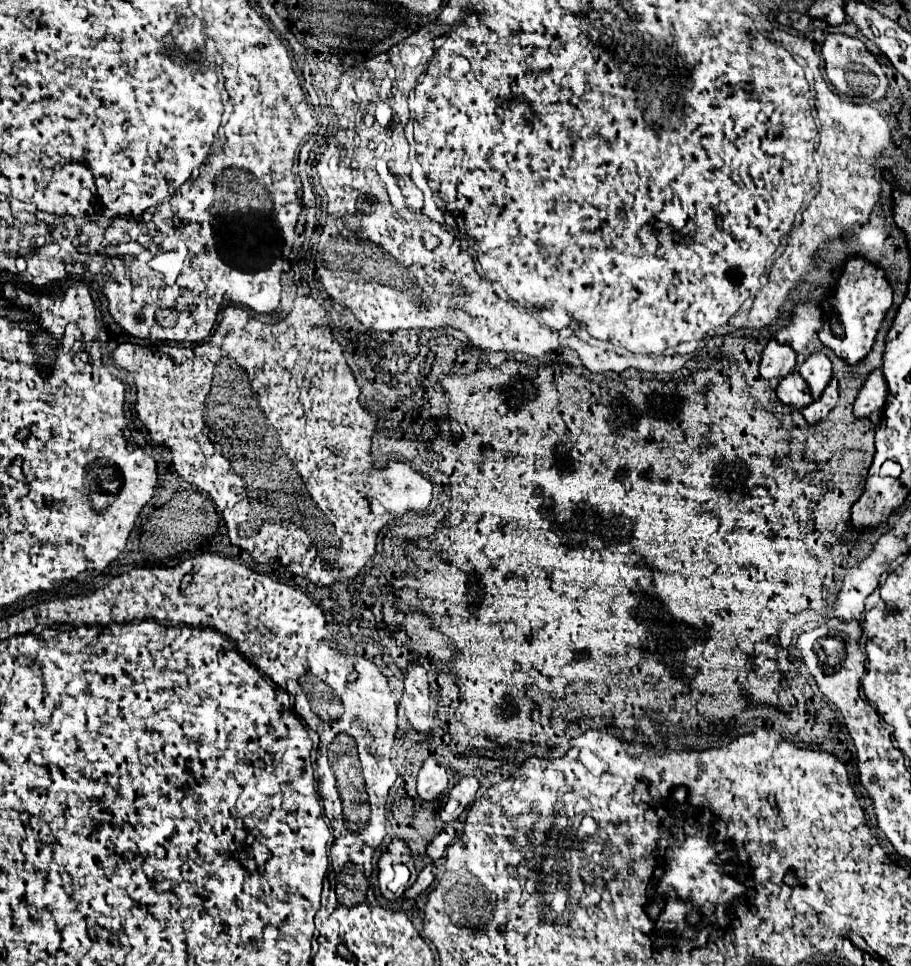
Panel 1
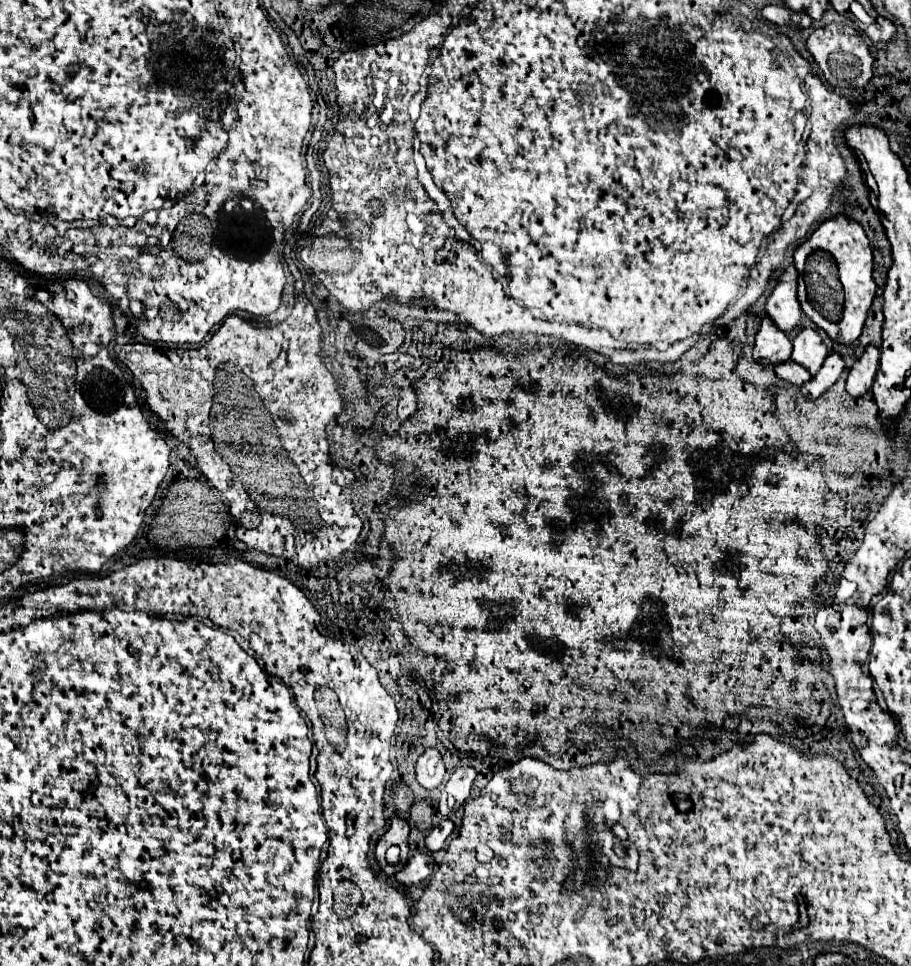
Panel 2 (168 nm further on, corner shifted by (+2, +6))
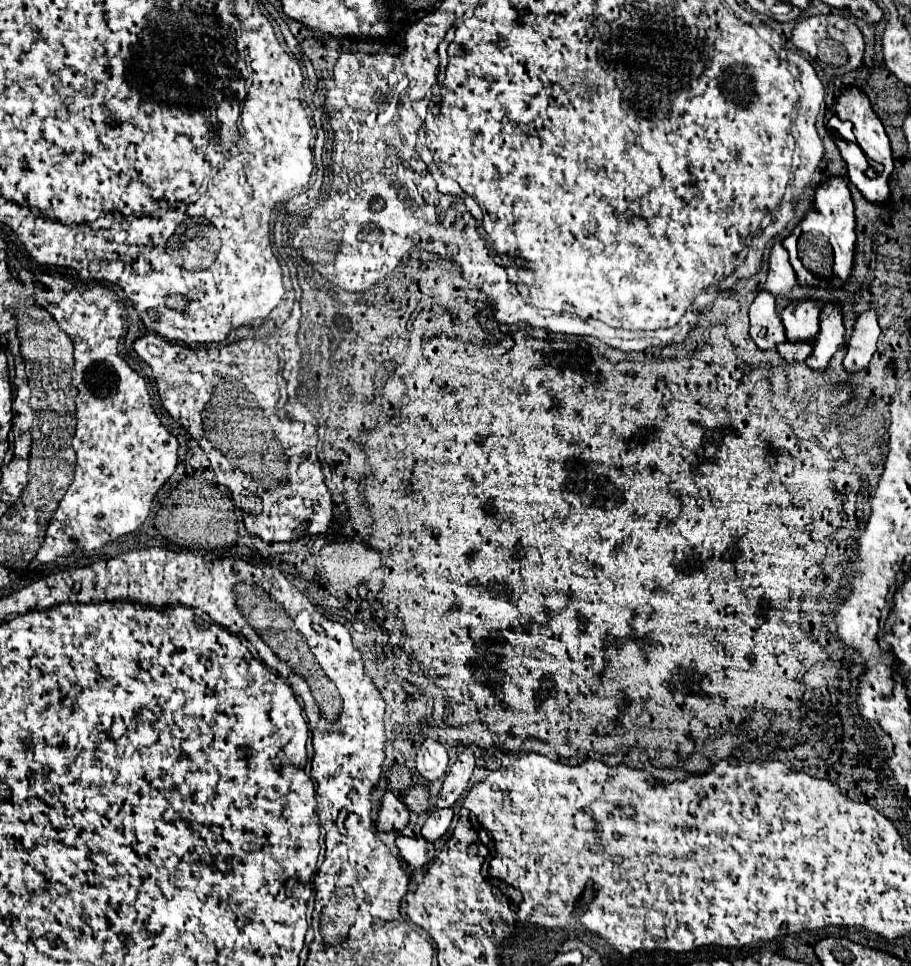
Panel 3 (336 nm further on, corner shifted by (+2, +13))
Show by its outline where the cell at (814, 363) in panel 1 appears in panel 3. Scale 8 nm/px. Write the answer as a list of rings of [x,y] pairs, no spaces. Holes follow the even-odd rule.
[[[803,301],[787,307],[781,313],[787,339],[791,343],[809,343],[813,345],[819,333],[819,311],[821,307],[813,301]]]

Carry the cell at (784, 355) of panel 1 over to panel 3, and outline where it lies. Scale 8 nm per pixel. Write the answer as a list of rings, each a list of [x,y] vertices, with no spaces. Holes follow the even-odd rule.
[[[761,291],[755,297],[749,309],[749,317],[751,317],[749,335],[759,349],[773,349],[787,341],[783,321],[775,311],[775,299],[767,291]]]

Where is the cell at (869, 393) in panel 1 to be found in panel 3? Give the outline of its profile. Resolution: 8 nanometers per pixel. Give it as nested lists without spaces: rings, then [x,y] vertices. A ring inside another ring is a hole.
[[[873,311],[861,313],[855,323],[855,331],[853,331],[851,339],[847,341],[847,355],[843,359],[847,373],[863,371],[869,365],[869,361],[873,359],[873,355],[877,351],[879,333],[881,333],[881,329],[879,329],[875,313]]]

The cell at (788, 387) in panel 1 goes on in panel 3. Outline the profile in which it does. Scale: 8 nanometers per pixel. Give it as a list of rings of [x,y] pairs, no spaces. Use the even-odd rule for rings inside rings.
[[[787,341],[781,347],[777,347],[777,351],[787,363],[803,363],[813,353],[813,347],[805,345],[805,343],[789,343]]]

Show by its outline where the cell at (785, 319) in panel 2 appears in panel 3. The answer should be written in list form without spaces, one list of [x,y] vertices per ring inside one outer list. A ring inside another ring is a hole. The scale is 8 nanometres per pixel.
[[[775,243],[769,255],[769,277],[765,289],[777,299],[785,299],[797,285],[797,275],[789,263],[789,255],[781,243]]]

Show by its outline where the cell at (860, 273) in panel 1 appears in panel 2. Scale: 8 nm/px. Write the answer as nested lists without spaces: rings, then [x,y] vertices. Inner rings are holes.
[[[837,214],[835,218],[829,218],[825,222],[819,224],[819,228],[803,242],[797,246],[795,254],[793,254],[793,260],[795,260],[795,268],[799,272],[803,272],[805,264],[807,264],[807,256],[815,250],[825,250],[829,252],[835,262],[837,262],[837,268],[839,268],[839,276],[841,276],[841,284],[843,284],[843,290],[845,290],[845,304],[843,304],[843,316],[839,322],[835,322],[833,326],[815,310],[803,310],[819,328],[825,330],[827,326],[827,332],[843,342],[843,344],[851,344],[853,340],[859,338],[861,330],[863,330],[863,324],[865,324],[865,318],[867,318],[867,312],[871,308],[871,302],[873,302],[873,296],[875,296],[875,282],[873,282],[873,254],[871,254],[871,248],[869,248],[869,240],[863,232],[863,228],[851,220],[849,216],[845,214]]]

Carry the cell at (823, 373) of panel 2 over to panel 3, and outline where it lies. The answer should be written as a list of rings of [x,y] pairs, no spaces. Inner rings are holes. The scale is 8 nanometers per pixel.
[[[827,305],[821,315],[821,331],[813,341],[813,355],[805,361],[805,365],[813,371],[825,371],[835,353],[845,349],[843,333],[845,329],[841,323],[841,309],[835,305]]]

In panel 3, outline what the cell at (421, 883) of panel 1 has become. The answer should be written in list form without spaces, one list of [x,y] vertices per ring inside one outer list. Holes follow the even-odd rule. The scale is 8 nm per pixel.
[[[399,835],[397,837],[397,847],[399,847],[399,857],[403,863],[407,863],[409,867],[423,867],[427,865],[433,857],[435,857],[435,851],[433,851],[433,843],[425,841],[423,837],[405,837],[405,835]]]

